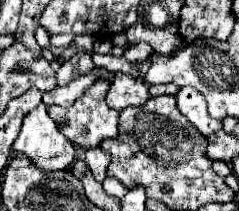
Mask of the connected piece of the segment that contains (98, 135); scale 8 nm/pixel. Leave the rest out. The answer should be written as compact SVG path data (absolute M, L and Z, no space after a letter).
M101 78L101 82L95 82L89 90L85 90L85 94L81 98L77 98L77 102L69 108L61 108L61 106L49 106L49 116L55 120L55 124L59 126L59 130L75 144L75 146L83 146L83 148L97 148L105 138L117 138L117 118L119 112L111 110L105 104L105 94L109 90L111 82L105 82Z

